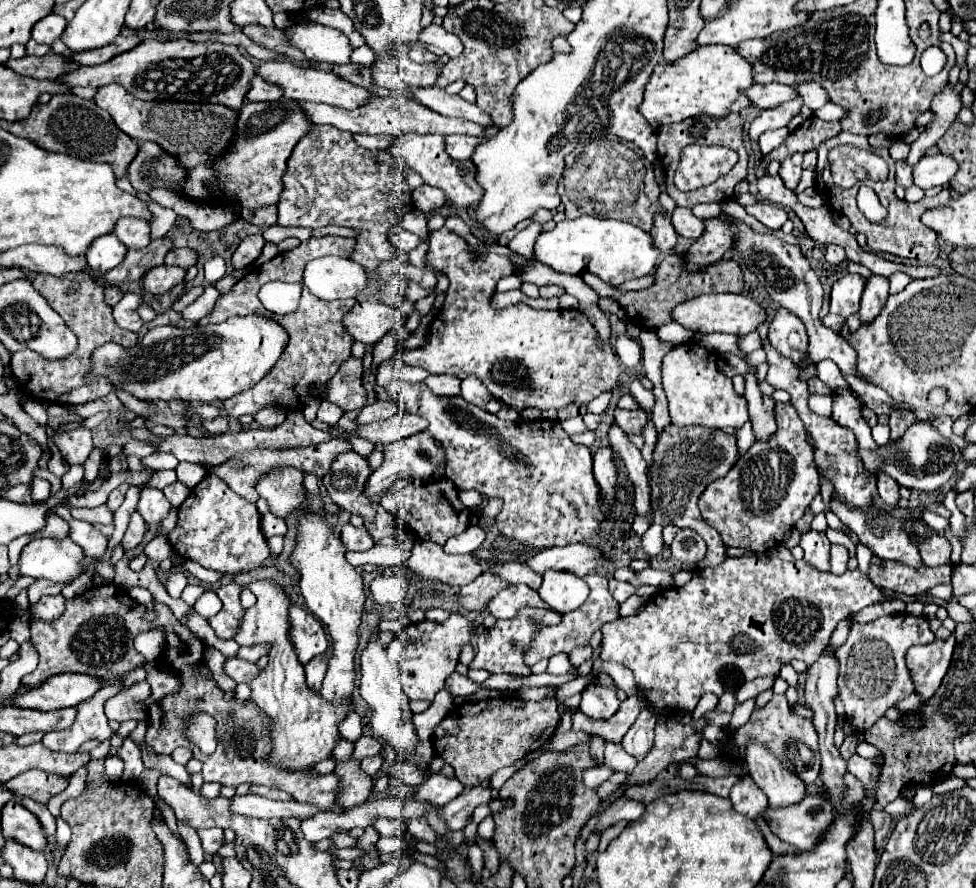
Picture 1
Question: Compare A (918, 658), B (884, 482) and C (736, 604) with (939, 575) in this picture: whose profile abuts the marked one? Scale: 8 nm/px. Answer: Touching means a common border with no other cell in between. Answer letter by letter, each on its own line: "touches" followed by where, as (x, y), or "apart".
A: apart
B: apart
C: touches (874, 583)

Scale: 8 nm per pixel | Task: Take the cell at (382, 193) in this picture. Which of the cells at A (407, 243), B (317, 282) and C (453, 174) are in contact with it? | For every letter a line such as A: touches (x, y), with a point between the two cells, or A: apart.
A: touches (389, 240)
B: touches (358, 263)
C: touches (392, 156)

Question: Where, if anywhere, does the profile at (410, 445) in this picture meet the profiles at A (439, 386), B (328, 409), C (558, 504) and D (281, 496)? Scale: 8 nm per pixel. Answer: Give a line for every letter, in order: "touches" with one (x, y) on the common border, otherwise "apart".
A: apart
B: apart
C: touches (441, 445)
D: apart

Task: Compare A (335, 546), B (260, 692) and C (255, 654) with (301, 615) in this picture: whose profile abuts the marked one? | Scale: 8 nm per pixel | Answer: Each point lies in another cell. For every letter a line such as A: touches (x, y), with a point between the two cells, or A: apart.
A: touches (316, 617)
B: touches (291, 639)
C: apart

